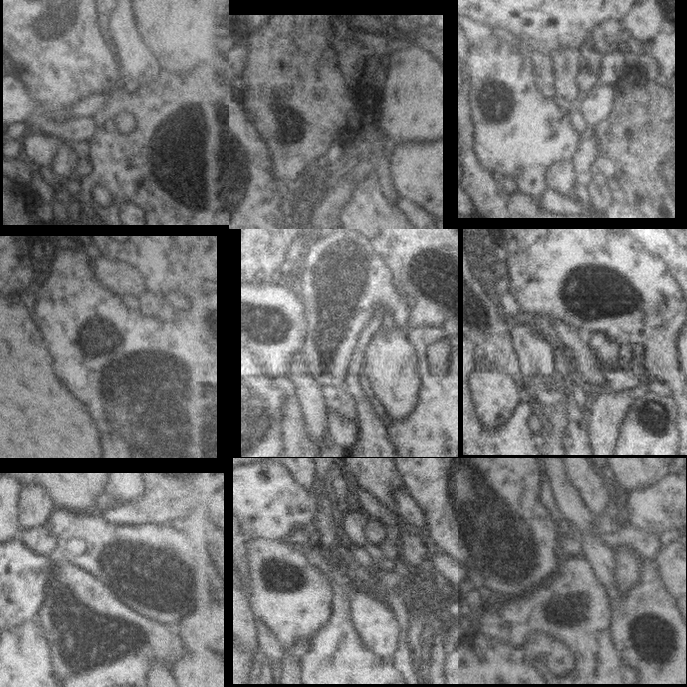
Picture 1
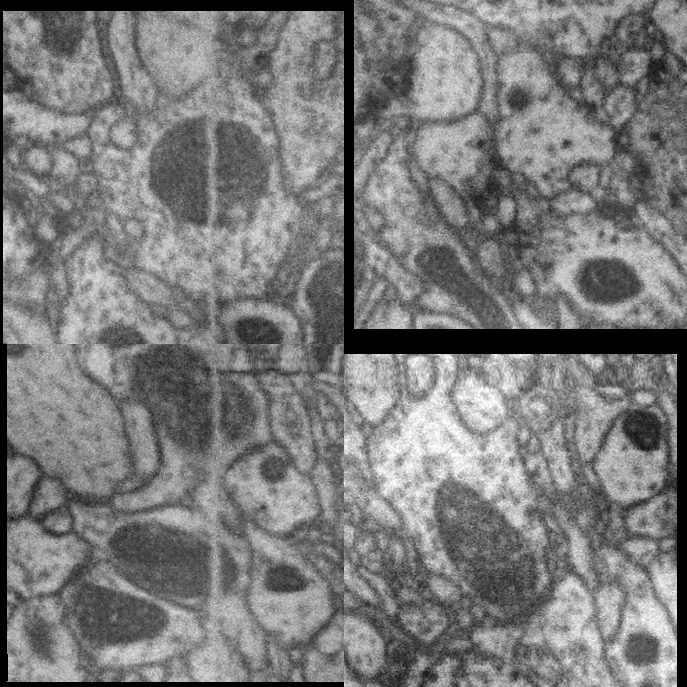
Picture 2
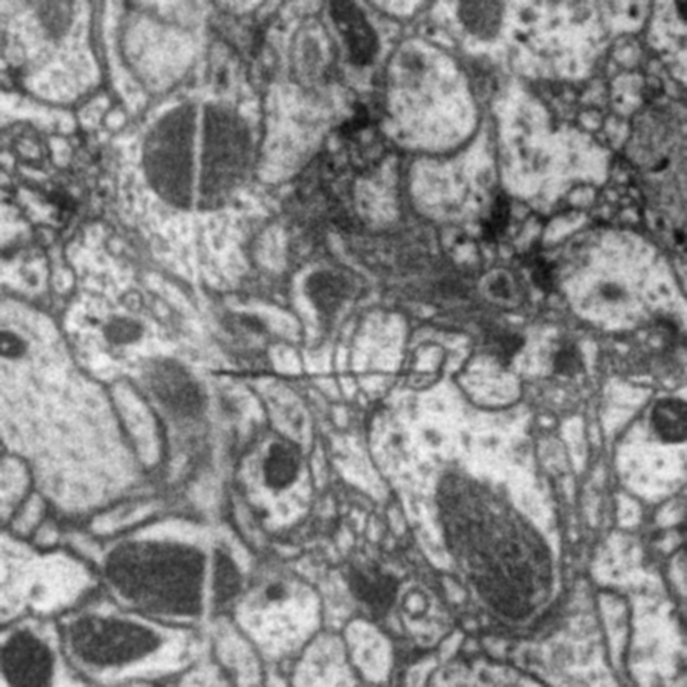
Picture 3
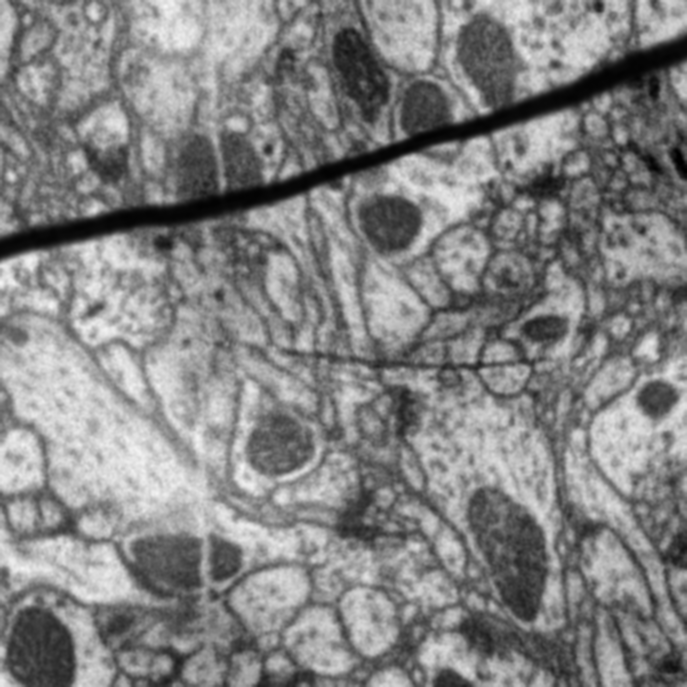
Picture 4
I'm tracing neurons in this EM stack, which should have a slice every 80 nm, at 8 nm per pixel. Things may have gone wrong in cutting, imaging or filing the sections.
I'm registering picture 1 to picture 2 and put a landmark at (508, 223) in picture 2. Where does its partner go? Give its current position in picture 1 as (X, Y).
(503, 235)

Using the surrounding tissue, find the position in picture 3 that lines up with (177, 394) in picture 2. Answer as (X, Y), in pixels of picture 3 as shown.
(173, 394)

